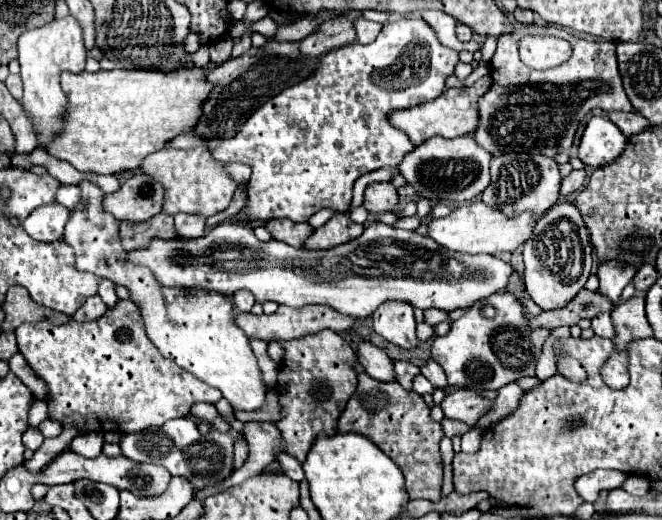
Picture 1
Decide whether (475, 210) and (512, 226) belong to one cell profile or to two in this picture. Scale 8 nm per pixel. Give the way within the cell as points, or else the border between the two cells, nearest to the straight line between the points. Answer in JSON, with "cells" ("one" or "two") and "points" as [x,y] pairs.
{"cells":"one","points":[[492,228]]}

